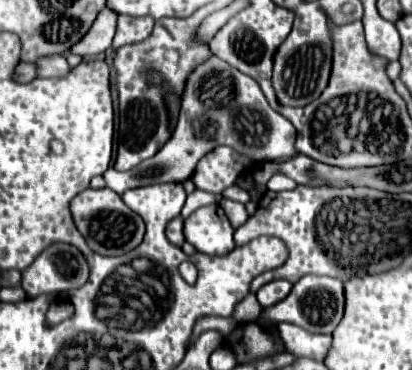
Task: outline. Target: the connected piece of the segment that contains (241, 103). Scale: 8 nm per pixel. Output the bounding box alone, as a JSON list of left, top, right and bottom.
[103,56,297,194]

